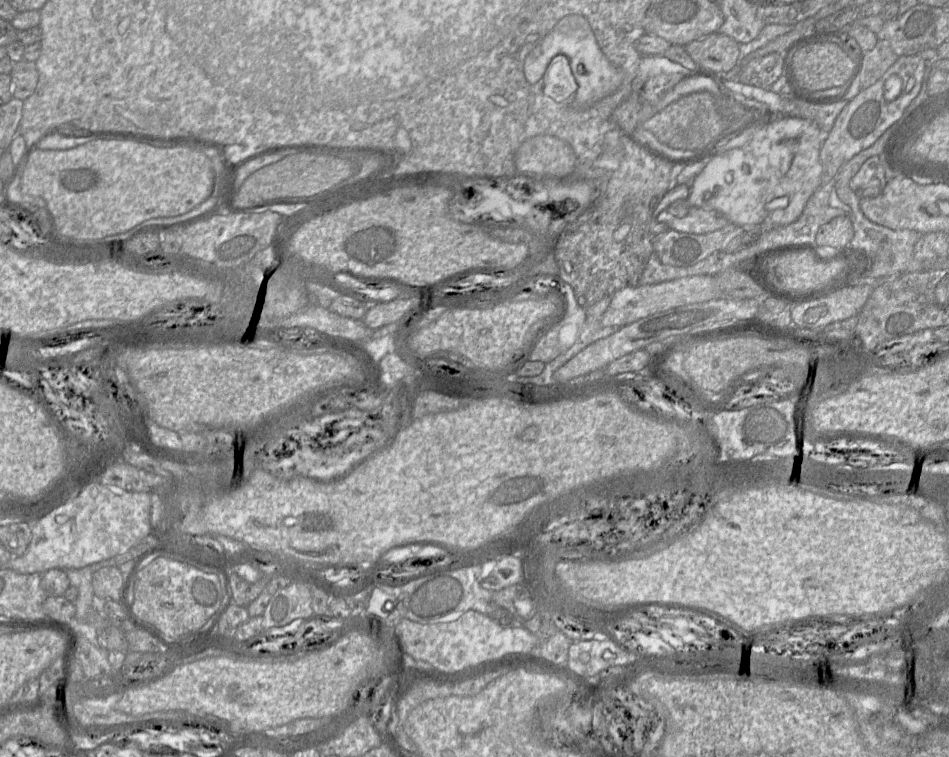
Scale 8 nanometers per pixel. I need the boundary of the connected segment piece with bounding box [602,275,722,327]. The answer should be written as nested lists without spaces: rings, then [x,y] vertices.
[[[711,275],[683,277],[644,286],[627,286],[611,296],[611,303],[602,317],[602,326],[622,327],[655,313],[721,297],[718,277]]]

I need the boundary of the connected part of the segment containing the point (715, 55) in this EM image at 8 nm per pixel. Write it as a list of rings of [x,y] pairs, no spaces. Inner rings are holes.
[[[720,32],[694,40],[684,48],[700,67],[728,72],[738,64],[739,43]]]

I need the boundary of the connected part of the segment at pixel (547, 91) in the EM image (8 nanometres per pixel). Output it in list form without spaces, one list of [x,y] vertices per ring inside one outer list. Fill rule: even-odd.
[[[557,55],[541,73],[542,92],[554,101],[563,101],[577,89],[570,61],[564,55]]]

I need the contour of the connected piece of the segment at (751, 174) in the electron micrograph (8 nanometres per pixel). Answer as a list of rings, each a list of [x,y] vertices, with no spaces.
[[[774,116],[774,119],[771,122],[757,128],[751,141],[744,146],[720,152],[718,155],[707,160],[703,170],[693,179],[690,185],[689,197],[686,200],[695,207],[713,207],[714,209],[722,212],[728,218],[730,223],[743,228],[755,228],[762,230],[790,224],[801,215],[809,198],[821,185],[822,167],[819,154],[823,139],[824,133],[822,130],[815,123],[806,118],[798,116]]]

